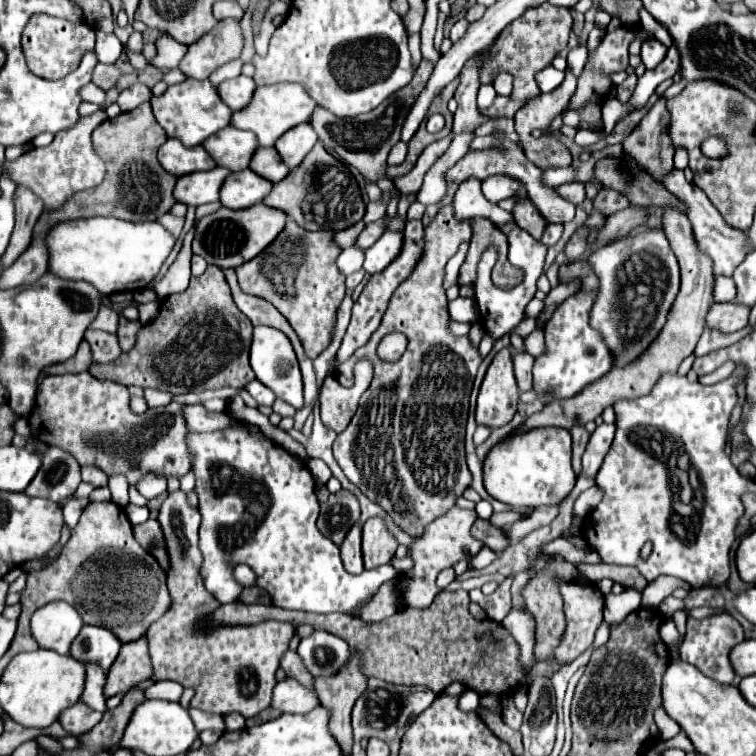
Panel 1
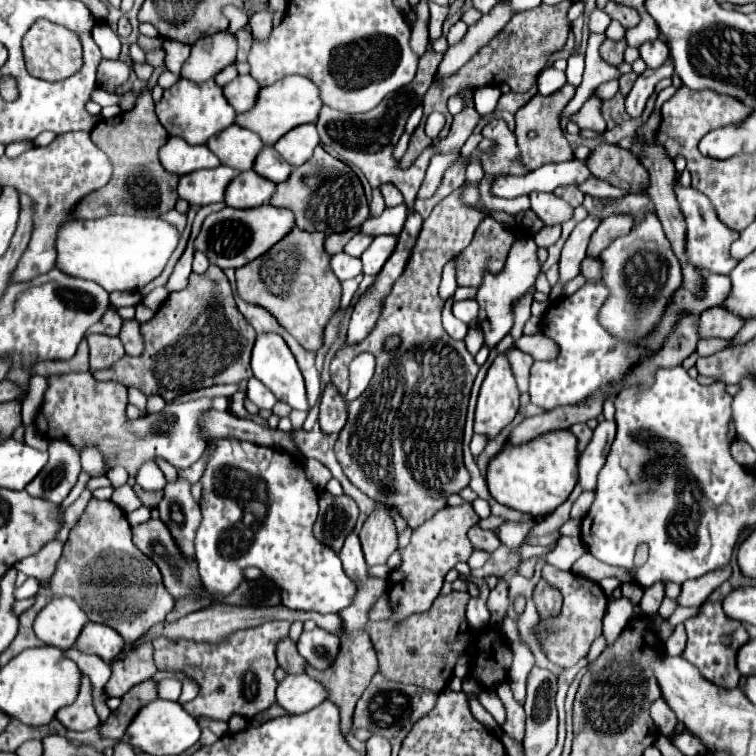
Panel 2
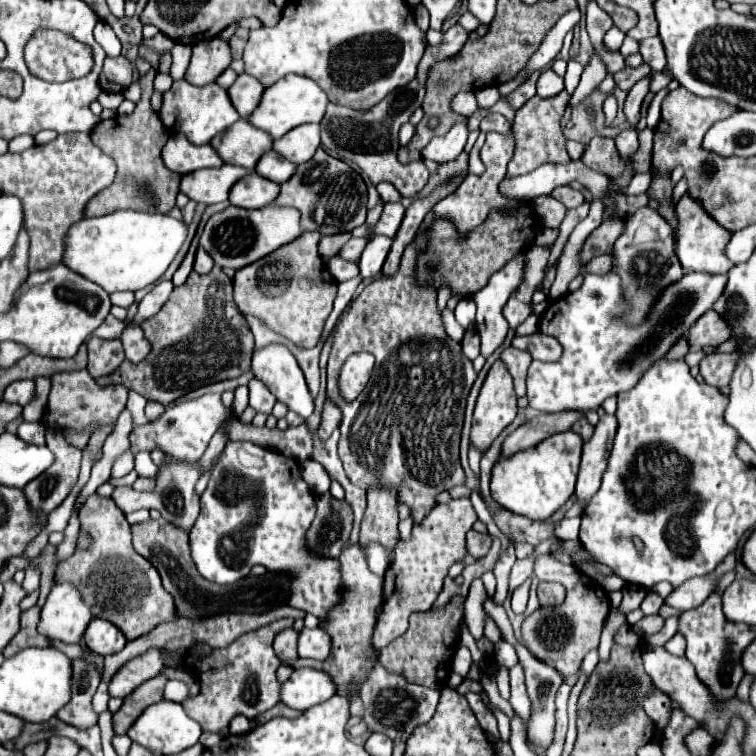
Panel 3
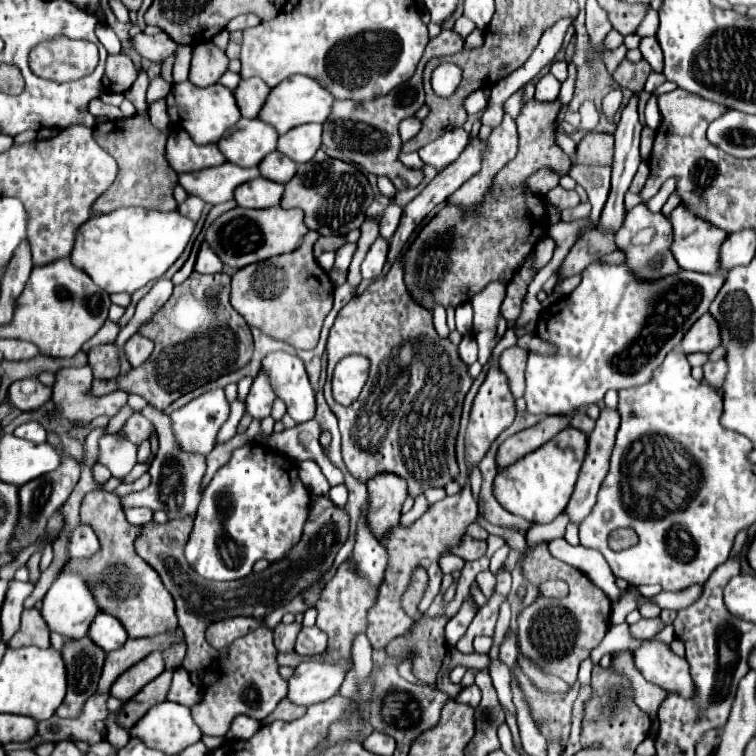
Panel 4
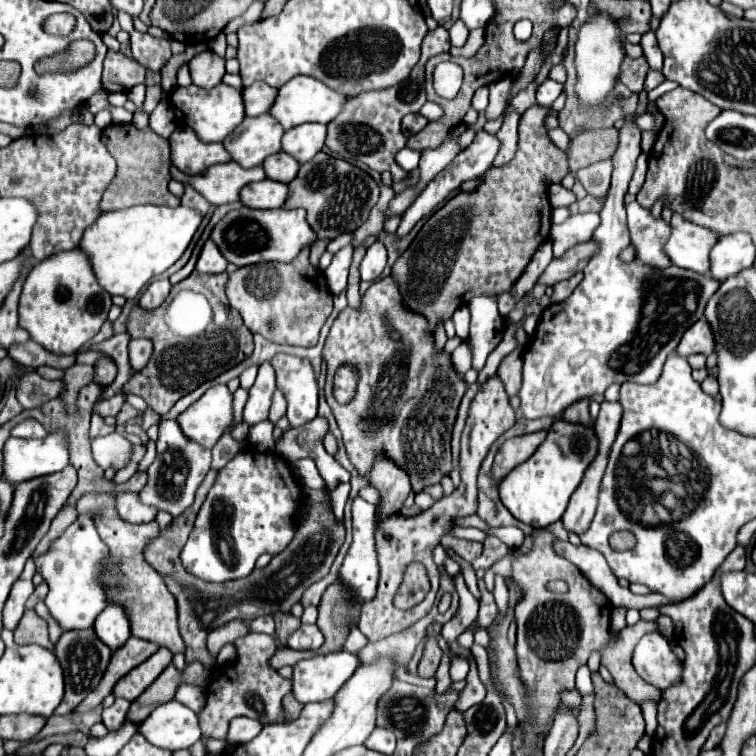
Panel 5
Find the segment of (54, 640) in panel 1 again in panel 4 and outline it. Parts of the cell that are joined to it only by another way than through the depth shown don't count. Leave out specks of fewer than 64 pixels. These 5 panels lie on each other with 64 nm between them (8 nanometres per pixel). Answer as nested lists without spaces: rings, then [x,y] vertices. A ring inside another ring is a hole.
[[[62,568],[56,576],[56,580],[52,582],[50,590],[44,596],[44,606],[42,606],[42,616],[48,622],[48,628],[52,632],[58,632],[66,638],[80,638],[88,634],[88,628],[94,620],[94,616],[100,612],[98,602],[92,596],[92,590],[88,588],[84,576],[80,576],[74,570],[66,570]]]

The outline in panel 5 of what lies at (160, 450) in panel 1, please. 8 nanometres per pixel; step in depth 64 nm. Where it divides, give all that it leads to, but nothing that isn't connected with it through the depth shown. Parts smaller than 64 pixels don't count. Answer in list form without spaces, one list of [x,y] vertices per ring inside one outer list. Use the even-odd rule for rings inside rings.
[[[74,364],[72,368],[66,370],[66,374],[64,374],[66,392],[62,394],[62,398],[66,400],[68,412],[74,412],[76,410],[78,390],[90,384],[90,376],[94,376],[94,366],[88,366],[88,364]],[[226,384],[212,386],[198,402],[178,416],[182,432],[204,448],[212,448],[224,434],[224,428],[232,424],[232,420],[234,396]],[[118,392],[114,398],[110,398],[110,400],[104,400],[104,402],[96,404],[96,406],[94,406],[94,410],[96,410],[100,416],[115,417],[121,410],[125,402],[125,398],[125,394]]]

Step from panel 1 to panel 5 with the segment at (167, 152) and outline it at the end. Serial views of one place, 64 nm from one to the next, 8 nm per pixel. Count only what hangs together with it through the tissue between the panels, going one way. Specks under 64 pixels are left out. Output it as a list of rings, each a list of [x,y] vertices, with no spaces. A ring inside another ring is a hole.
[[[188,126],[174,130],[174,134],[170,136],[170,150],[172,164],[188,176],[200,174],[214,164],[232,160],[224,144],[206,144]]]

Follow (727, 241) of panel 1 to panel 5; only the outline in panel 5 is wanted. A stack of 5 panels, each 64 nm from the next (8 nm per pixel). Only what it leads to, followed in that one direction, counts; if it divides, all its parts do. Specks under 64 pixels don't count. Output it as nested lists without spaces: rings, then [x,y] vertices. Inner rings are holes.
[[[672,216],[672,234],[664,246],[666,256],[670,258],[670,262],[678,268],[688,268],[700,274],[708,274],[708,252],[712,250],[712,244],[716,244],[718,236],[714,232],[708,232],[696,224],[688,224],[688,220],[680,220],[680,216]]]

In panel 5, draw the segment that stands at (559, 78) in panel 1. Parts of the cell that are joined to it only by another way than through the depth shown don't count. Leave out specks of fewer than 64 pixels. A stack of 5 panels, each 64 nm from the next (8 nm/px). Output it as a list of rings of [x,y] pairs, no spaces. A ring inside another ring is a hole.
[[[548,78],[548,80],[544,80],[544,82],[540,84],[540,88],[538,88],[538,92],[536,92],[536,100],[538,100],[540,106],[550,108],[552,102],[554,102],[560,94],[562,94],[562,84],[558,84],[558,82],[554,82],[554,80]]]

